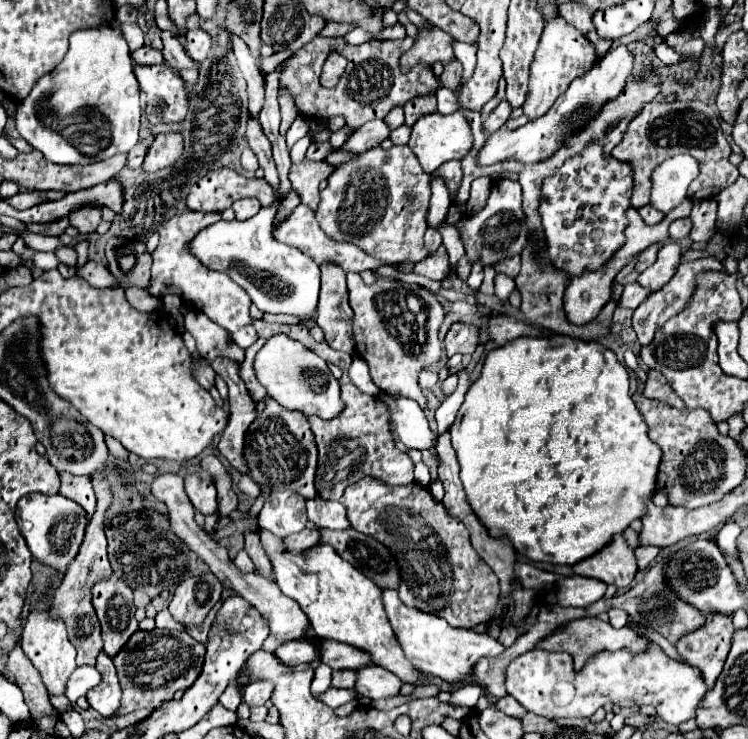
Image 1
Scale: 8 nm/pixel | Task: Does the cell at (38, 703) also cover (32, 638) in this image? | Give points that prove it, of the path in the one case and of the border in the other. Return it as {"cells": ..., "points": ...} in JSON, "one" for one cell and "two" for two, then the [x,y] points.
{"cells":"two","points":[[21,639],[24,654],[28,656],[34,668],[40,673],[42,682],[49,694]]}

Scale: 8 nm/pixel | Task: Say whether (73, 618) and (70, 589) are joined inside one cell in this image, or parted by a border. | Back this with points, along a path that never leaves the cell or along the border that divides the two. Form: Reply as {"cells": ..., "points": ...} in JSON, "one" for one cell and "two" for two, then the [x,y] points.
{"cells":"one","points":[[70,604]]}

